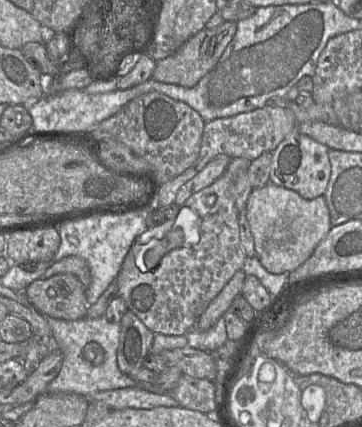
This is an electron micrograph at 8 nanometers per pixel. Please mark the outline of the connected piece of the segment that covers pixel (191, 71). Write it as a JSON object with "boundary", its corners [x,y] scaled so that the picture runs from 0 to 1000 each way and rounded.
{"boundary":[[[622,49],[613,59],[561,70],[530,84],[472,131],[431,143],[420,183],[431,190],[506,204],[536,204],[602,148],[633,101],[644,94],[655,54]]]}

